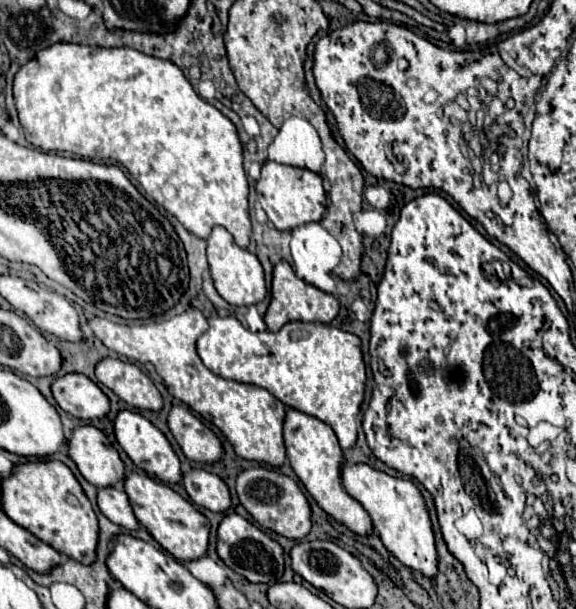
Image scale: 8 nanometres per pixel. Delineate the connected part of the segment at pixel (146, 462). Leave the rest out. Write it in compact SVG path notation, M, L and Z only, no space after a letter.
M130 409L118 411L118 415L114 419L114 435L116 435L118 445L126 451L126 455L132 459L132 463L136 467L144 469L150 475L156 475L164 483L180 483L182 481L180 461L178 461L176 453L172 451L168 439L144 415L140 415L138 411L130 411Z

